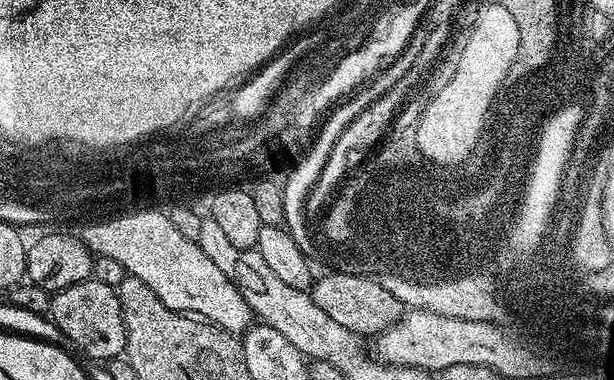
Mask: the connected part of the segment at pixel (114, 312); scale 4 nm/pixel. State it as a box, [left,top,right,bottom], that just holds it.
[47,279,125,362]

